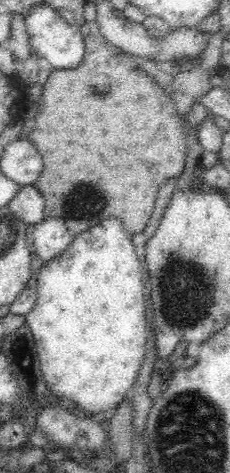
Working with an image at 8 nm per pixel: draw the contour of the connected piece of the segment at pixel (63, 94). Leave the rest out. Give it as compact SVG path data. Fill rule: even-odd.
M95 20L85 22L79 29L84 39L84 45L86 45L80 64L76 68L71 69L54 69L43 84L42 96L38 100L40 106L38 106L38 114L36 114L36 120L34 120L36 126L34 126L34 132L32 132L30 140L32 140L32 144L44 158L44 170L35 179L33 185L43 196L44 218L62 218L74 235L88 230L90 226L98 224L102 218L108 218L108 216L118 216L124 222L126 232L142 232L146 224L148 224L152 212L154 212L154 202L158 200L160 186L164 184L164 180L168 180L172 176L179 176L184 168L186 150L188 150L185 139L185 124L183 118L176 113L172 99L168 99L164 95L162 87L150 75L147 75L143 69L138 67L135 55L128 54L110 45L100 34L98 23ZM90 154L92 154L92 158L96 156L96 164L90 164Z

